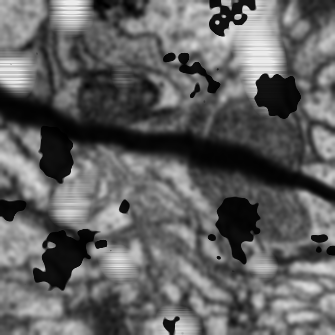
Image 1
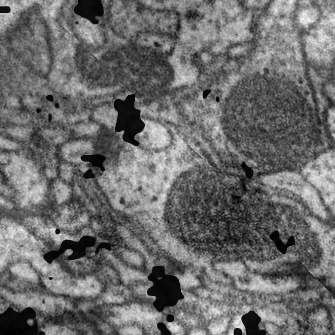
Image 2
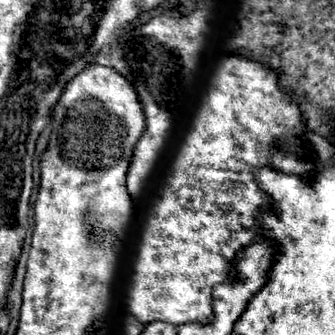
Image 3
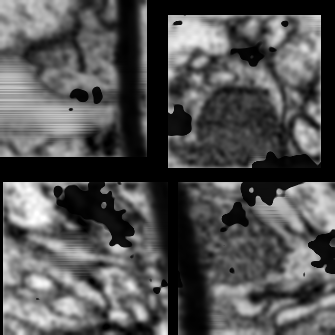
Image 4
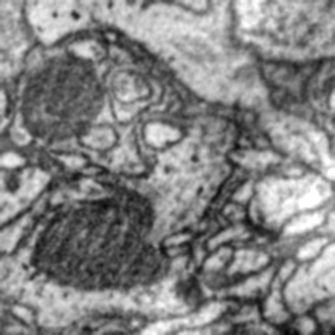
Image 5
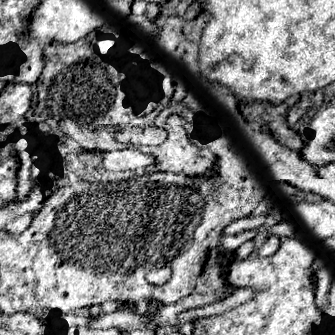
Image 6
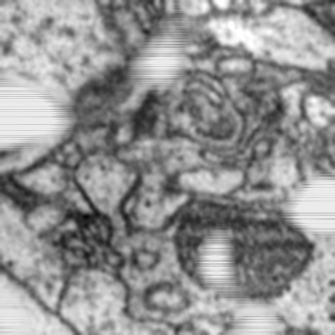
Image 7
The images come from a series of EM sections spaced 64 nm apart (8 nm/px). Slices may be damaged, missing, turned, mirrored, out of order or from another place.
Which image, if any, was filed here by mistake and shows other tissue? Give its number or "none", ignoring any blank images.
3

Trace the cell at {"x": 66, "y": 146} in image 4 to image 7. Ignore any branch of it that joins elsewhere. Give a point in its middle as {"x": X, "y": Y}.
{"x": 49, "y": 179}

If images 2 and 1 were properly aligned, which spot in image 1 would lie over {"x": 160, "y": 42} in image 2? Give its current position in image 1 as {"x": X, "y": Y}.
{"x": 143, "y": 66}

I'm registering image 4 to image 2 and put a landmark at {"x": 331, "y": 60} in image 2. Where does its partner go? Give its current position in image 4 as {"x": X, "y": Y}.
{"x": 307, "y": 70}

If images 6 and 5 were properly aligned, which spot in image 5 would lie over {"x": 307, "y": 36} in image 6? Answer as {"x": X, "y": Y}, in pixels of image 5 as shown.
{"x": 327, "y": 7}

